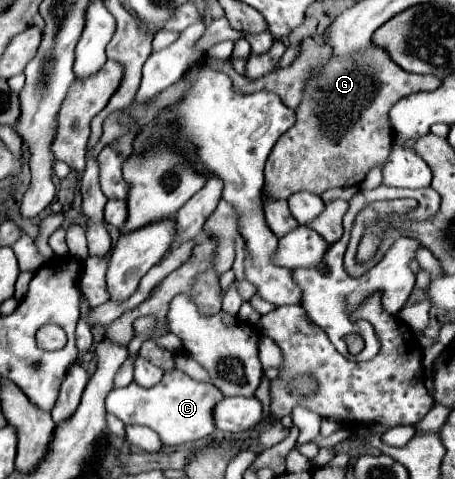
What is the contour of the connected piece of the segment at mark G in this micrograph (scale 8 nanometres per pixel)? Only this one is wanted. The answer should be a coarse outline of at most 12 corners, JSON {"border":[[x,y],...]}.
{"border":[[369,43],[317,67],[263,191],[361,185],[385,165],[387,111],[439,79]]}

